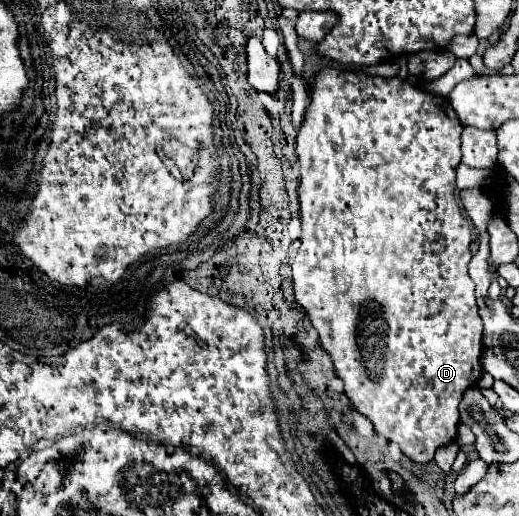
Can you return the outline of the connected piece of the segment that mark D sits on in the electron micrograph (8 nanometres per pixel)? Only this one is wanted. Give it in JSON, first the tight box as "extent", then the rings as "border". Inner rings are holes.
{"extent":[292,68,482,462],"border":[[[322,68],[310,82],[310,104],[304,112],[304,122],[296,136],[296,156],[300,170],[300,220],[302,238],[300,250],[292,264],[294,294],[298,304],[310,316],[312,326],[320,334],[322,348],[332,356],[336,374],[344,380],[344,392],[354,404],[354,408],[368,416],[374,430],[386,440],[396,442],[400,450],[412,462],[430,462],[438,446],[456,440],[458,432],[458,404],[468,386],[478,382],[482,374],[480,350],[482,350],[482,318],[478,314],[478,304],[474,298],[474,282],[468,276],[470,252],[470,224],[462,216],[456,204],[456,168],[460,164],[460,132],[462,124],[452,110],[448,98],[426,92],[418,86],[400,80],[400,76],[368,76],[364,72],[348,72],[338,68]]]}

